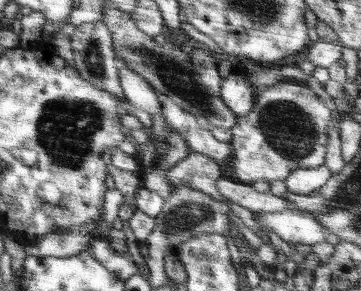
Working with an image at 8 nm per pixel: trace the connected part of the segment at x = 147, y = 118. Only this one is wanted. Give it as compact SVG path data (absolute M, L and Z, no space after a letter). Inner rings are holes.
M102 21L80 24L73 31L73 34L69 36L69 42L73 51L74 66L78 69L79 74L95 88L106 90L109 94L115 96L116 99L120 99L128 107L130 114L139 118L145 130L149 132L153 127L152 117L146 111L132 105L123 94L119 75L117 74L118 57L113 50L112 34L105 24Z

